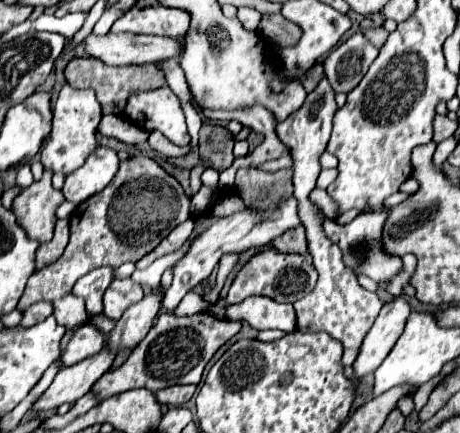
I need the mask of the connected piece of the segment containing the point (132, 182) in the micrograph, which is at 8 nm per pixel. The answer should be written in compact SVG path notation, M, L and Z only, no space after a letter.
M134 153L130 159L120 161L120 169L114 175L114 179L108 183L108 187L102 189L100 193L92 195L90 199L86 199L84 203L80 203L74 209L74 213L70 217L70 243L68 243L66 251L62 253L62 257L56 263L48 265L42 271L36 271L28 279L28 285L26 285L24 295L20 297L18 309L24 311L32 303L38 303L38 301L46 299L46 301L54 303L54 317L66 329L74 329L76 325L88 323L84 300L71 293L74 283L82 275L86 275L88 271L92 271L96 267L102 267L102 265L108 265L108 267L116 269L126 261L136 263L146 253L150 253L176 225L184 223L190 217L188 209L190 209L190 199L186 199L186 193L180 187L180 183L172 175L168 175L154 159L150 159L150 157L142 155L142 153Z

